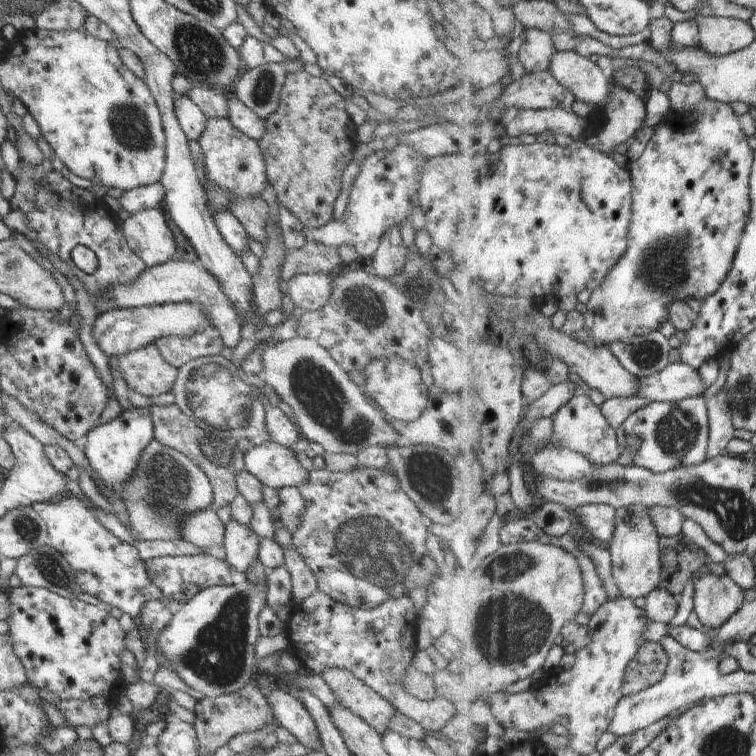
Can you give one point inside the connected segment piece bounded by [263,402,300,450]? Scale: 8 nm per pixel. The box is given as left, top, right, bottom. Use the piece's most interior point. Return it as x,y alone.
282,431

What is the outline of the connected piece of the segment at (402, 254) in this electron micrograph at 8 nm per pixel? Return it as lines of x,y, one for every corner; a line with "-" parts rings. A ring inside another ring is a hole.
392,224
382,234
376,254
372,258
372,266
378,277
390,280
394,274
400,274
404,268
408,248
402,239
401,227

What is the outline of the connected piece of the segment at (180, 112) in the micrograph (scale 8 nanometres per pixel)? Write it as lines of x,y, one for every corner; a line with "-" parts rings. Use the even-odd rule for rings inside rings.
174,92
172,100
179,126
187,137
187,140
198,141
205,130
206,116
187,96

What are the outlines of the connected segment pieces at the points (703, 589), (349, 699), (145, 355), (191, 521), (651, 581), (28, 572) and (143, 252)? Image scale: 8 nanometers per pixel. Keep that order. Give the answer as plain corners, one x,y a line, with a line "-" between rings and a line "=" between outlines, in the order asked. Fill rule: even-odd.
704,567
694,577
695,586
695,612
697,613
701,623
705,626
709,626
714,632
720,630
727,625
729,621
743,607
746,605
746,596
744,596
744,590
738,583
731,578
728,573
724,576
716,576
710,572
710,574
704,574
=
324,668
318,676
328,684
344,707
362,718
380,737
389,732
388,725
395,709
380,694
348,670
=
146,344
116,359
117,369
128,388
149,398
172,391
178,369
170,366
155,344
=
211,508
190,514
182,520
182,539
200,548
223,547
225,540
224,524
=
630,506
618,509
616,534
608,546
613,557
613,574
624,599
645,597
660,589
664,577
664,560
662,560
662,539
658,526
650,514
648,506
=
49,545
38,546
28,550
28,554
16,559
14,574
20,579
22,585
30,587
41,587
64,598
78,599
82,588
76,584
76,572
72,570
66,558
=
152,208
128,216
122,223
122,234
128,247
147,267
158,267
172,261
175,238
163,212

